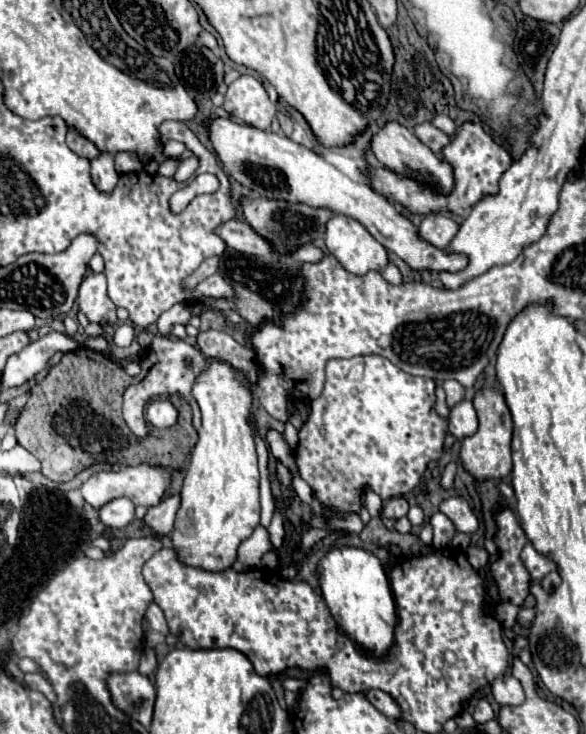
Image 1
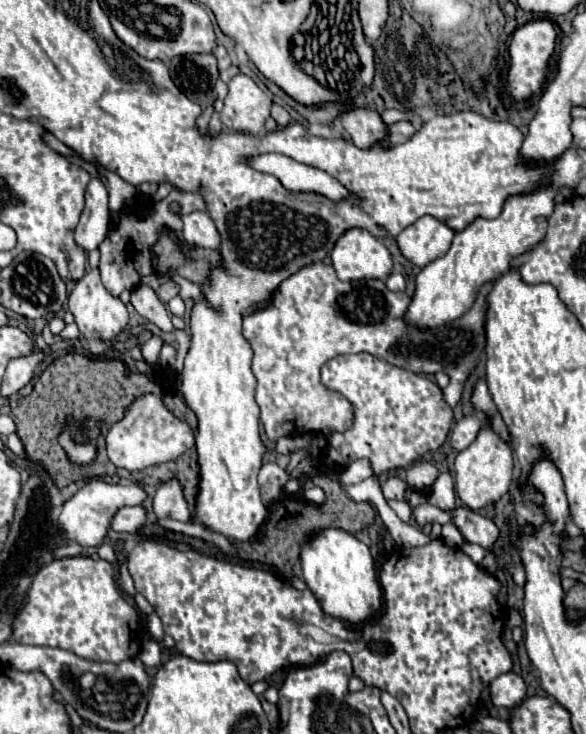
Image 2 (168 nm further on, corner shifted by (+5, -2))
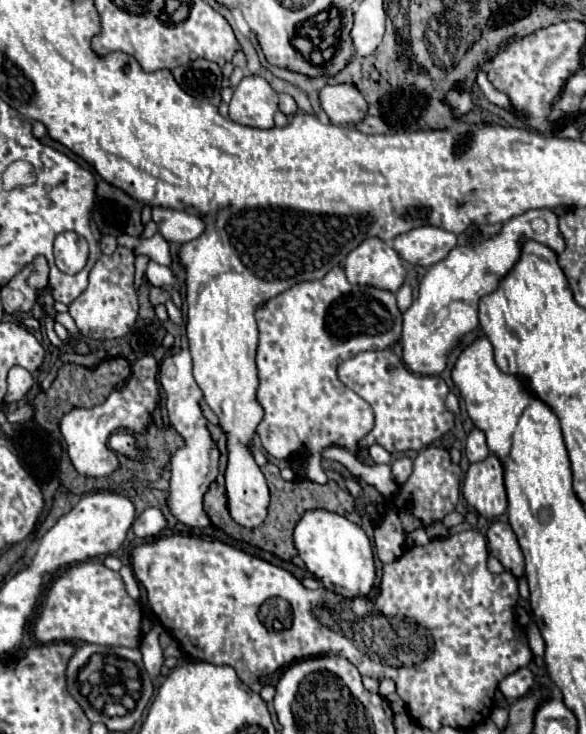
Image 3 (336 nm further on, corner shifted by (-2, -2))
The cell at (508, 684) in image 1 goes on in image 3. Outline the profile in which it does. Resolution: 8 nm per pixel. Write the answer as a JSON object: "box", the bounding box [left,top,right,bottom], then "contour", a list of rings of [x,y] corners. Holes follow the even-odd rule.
{"box":[499,668,533,698],"contour":[[[521,668],[499,682],[499,690],[505,698],[523,698],[533,686],[533,674],[529,668]]]}

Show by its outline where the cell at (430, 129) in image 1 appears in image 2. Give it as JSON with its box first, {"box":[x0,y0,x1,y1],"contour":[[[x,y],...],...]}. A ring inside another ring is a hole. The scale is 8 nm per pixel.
{"box":[386,120,416,144],"contour":[[[402,120],[402,122],[388,124],[388,126],[386,126],[386,132],[388,132],[388,140],[390,140],[392,144],[400,144],[400,142],[408,140],[408,138],[416,132],[416,128],[414,128],[410,122]]]}

